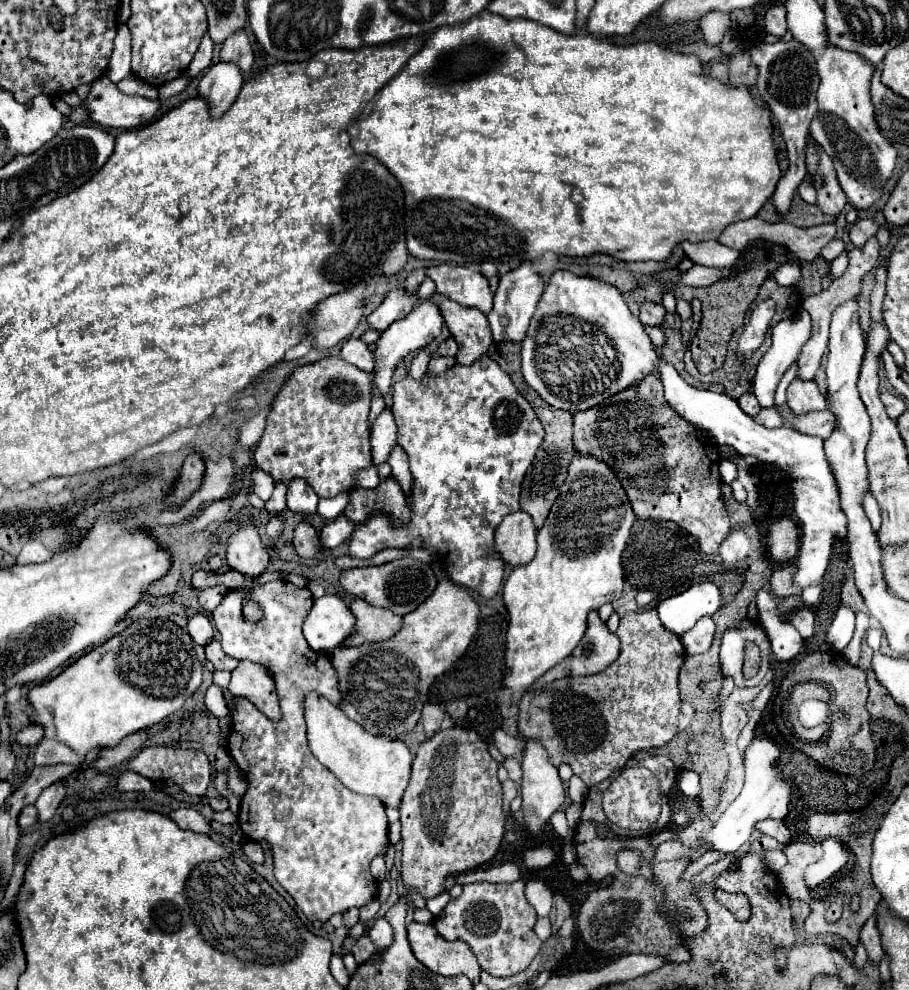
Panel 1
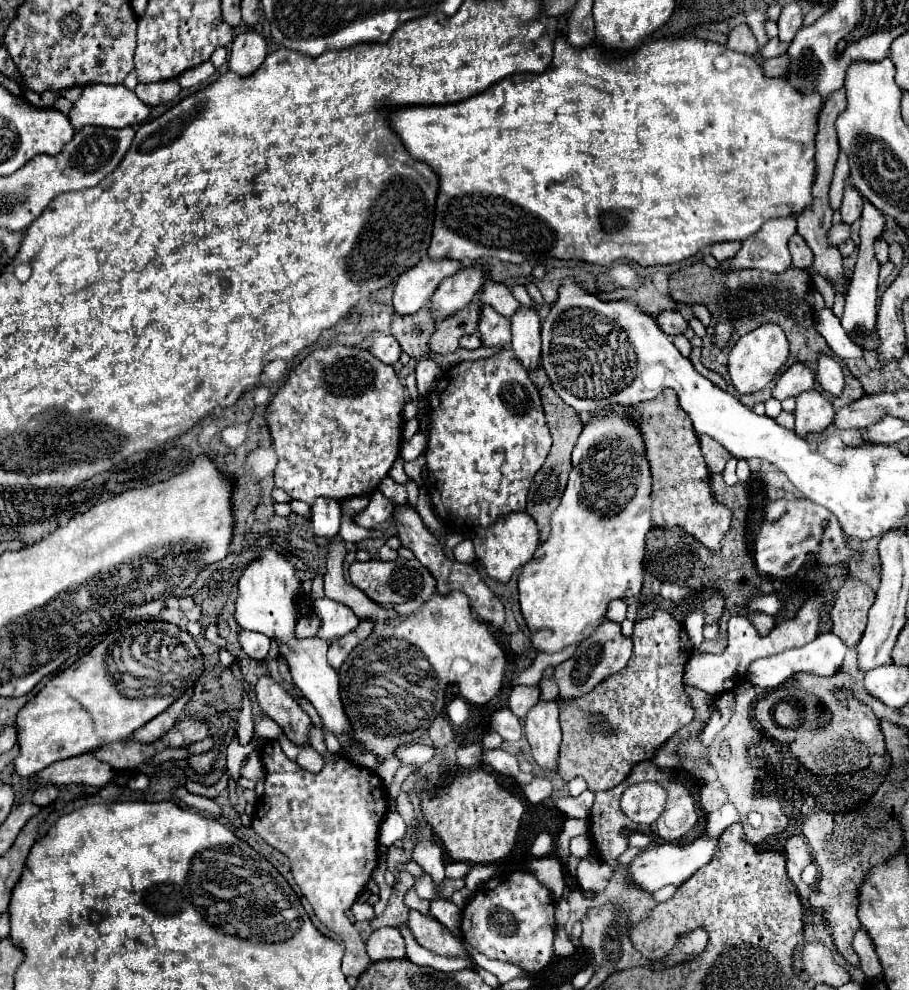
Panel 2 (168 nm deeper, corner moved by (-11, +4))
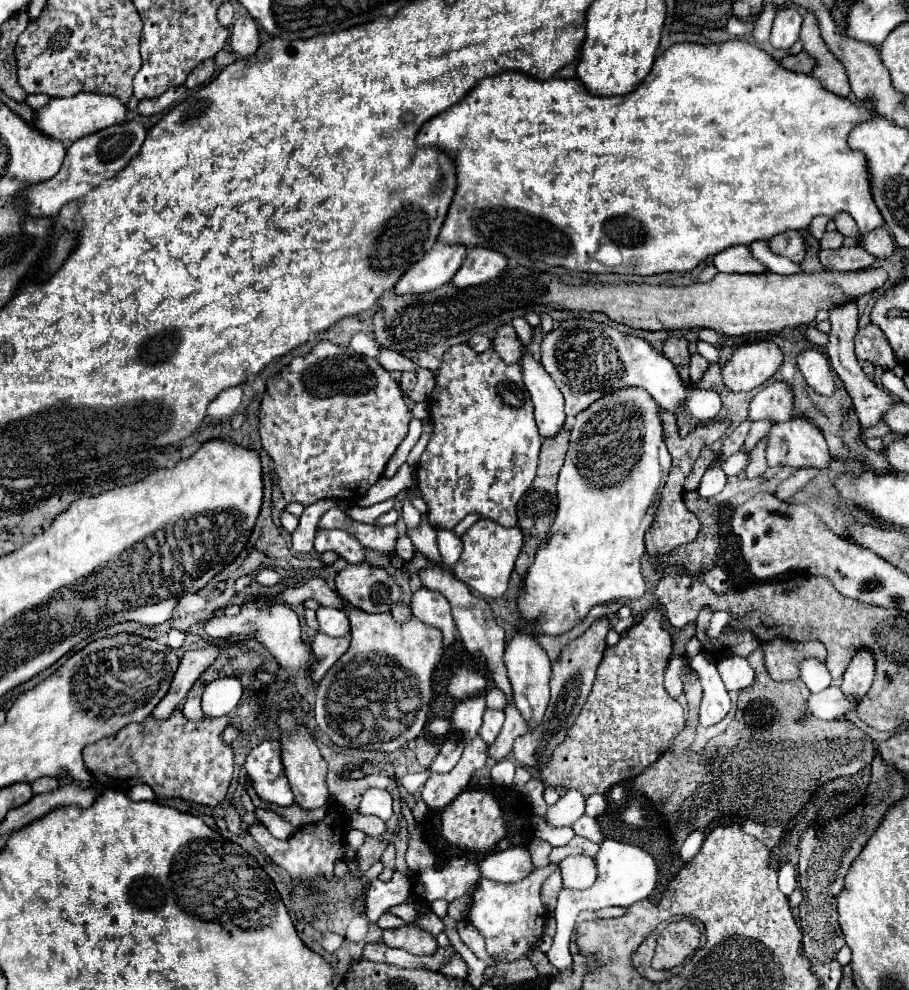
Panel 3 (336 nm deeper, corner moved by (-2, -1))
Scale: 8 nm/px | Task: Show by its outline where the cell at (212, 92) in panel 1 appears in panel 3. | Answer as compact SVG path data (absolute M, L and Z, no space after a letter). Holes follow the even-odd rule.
M240 16L232 26L230 36L230 52L236 60L248 60L260 48L258 24L250 16Z

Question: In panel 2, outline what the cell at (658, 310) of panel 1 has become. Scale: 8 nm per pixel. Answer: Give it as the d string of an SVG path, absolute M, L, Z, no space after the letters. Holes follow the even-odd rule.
M663 311L659 317L657 317L657 323L659 327L669 335L669 337L675 337L675 335L681 335L687 331L689 323L681 317L679 311Z

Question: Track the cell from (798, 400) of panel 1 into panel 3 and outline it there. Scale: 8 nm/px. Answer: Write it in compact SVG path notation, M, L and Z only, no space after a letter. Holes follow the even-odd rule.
M792 416L788 422L776 424L768 432L768 438L770 438L768 450L766 450L768 466L794 466L794 468L816 466L822 470L822 468L828 468L832 462L822 430L806 416Z

